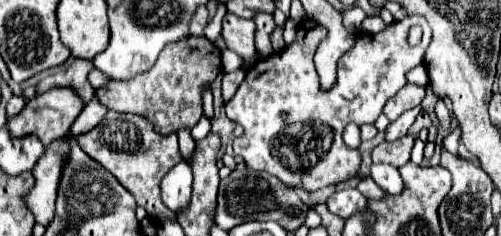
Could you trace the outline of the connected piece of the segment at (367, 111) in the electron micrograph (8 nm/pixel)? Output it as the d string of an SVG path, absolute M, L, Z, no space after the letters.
M405 18L405 20L397 22L395 26L387 28L385 32L359 34L355 40L355 46L339 58L337 84L329 92L323 92L319 86L319 80L315 80L313 54L315 54L319 42L327 36L327 28L317 24L315 20L301 22L297 26L295 40L287 48L283 48L267 58L257 60L257 64L253 64L247 70L247 78L237 88L235 96L229 102L225 102L227 116L233 122L241 124L245 130L245 134L241 138L233 140L235 154L239 154L247 162L247 168L251 168L251 170L269 172L287 186L301 186L307 190L319 190L329 184L337 184L337 182L343 182L351 176L355 176L359 162L361 162L361 154L343 144L341 132L349 122L354 122L358 126L374 123L379 118L385 102L399 88L403 88L407 84L405 72L423 62L425 50L421 46L411 46L407 42L407 32L411 26L415 26L413 18Z

